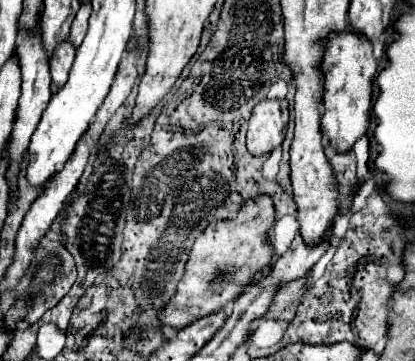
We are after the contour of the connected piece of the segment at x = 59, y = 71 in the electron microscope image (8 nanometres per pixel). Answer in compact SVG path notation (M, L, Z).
M66 39L66 41L62 41L62 43L54 49L54 53L52 53L52 57L50 57L52 81L54 81L58 87L64 85L64 81L68 79L68 69L72 67L72 57L74 57L74 53L76 53L74 45Z

